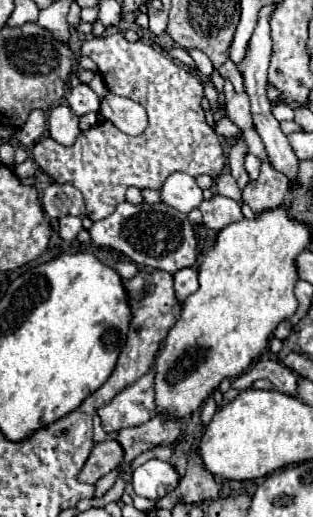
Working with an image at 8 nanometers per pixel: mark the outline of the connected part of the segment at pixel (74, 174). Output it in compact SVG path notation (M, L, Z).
M121 31L87 39L81 47L81 55L93 59L111 93L141 103L149 117L149 127L137 137L125 135L111 121L101 121L81 131L73 147L63 147L51 137L35 143L35 163L49 173L55 183L71 183L83 193L91 221L111 215L115 207L125 201L129 187L161 189L165 179L177 171L189 173L191 177L209 175L213 179L223 173L225 155L221 141L207 125L205 111L201 109L203 85L189 69L151 45L141 41L129 43Z

